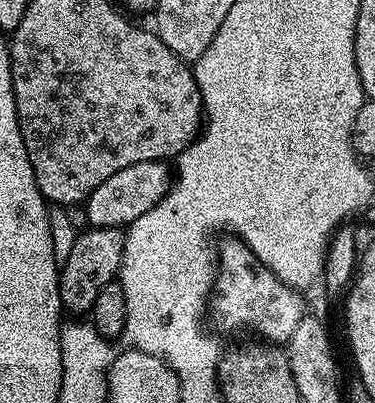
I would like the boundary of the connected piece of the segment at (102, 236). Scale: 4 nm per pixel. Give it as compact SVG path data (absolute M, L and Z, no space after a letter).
M94 227L85 230L84 234L76 233L59 272L59 295L64 311L68 315L71 313L71 316L83 316L90 312L93 300L97 300L97 292L101 292L105 284L116 281L125 248L125 234L120 227Z

